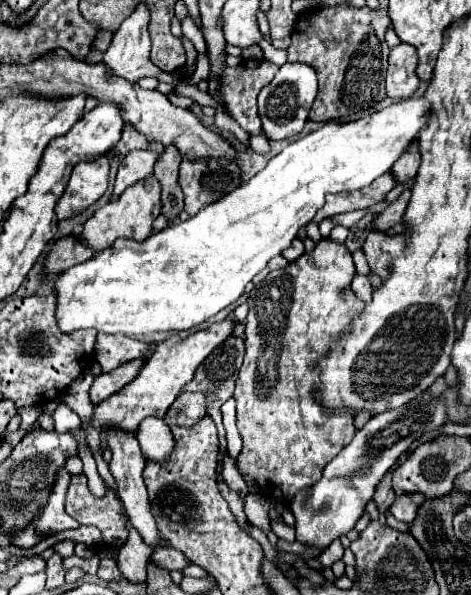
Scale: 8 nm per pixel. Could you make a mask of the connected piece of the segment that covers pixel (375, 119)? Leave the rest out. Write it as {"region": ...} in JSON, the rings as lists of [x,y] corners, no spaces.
{"region":[[[406,98],[354,122],[326,122],[308,136],[290,142],[254,178],[228,192],[216,204],[208,204],[196,216],[168,226],[148,236],[144,242],[126,238],[116,240],[110,248],[100,250],[92,260],[68,268],[58,274],[54,282],[58,328],[66,334],[82,328],[94,328],[106,334],[120,332],[138,338],[152,332],[188,330],[212,318],[244,294],[246,284],[266,268],[272,256],[290,248],[298,230],[304,228],[314,218],[316,210],[322,208],[326,194],[360,190],[370,186],[378,176],[386,174],[400,154],[406,152],[408,144],[418,136],[420,128],[424,128],[424,116],[428,110],[430,104],[424,98]]]}

